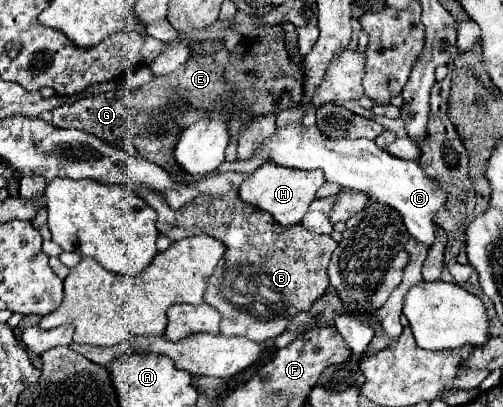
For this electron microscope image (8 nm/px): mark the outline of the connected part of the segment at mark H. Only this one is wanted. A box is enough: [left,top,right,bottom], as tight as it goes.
[238,161,324,227]

